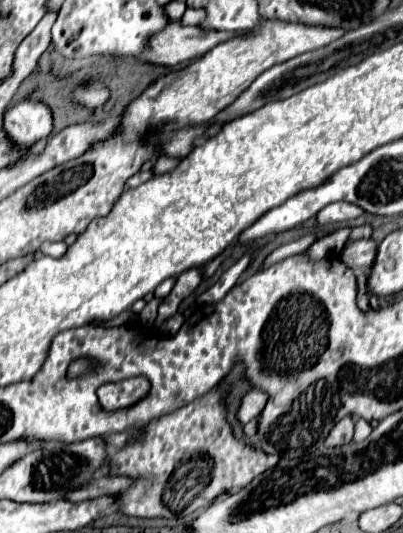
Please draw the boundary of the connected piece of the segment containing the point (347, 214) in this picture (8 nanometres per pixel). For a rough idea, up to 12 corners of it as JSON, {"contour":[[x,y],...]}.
{"contour":[[346,201],[324,207],[316,216],[320,225],[356,219],[364,210]]}

